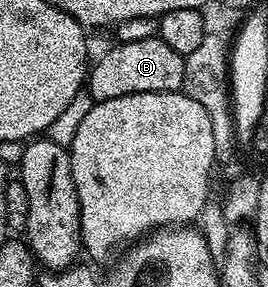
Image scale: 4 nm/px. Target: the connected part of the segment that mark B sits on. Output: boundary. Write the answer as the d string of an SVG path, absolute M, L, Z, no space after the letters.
M159 35L150 39L138 39L138 43L116 43L100 58L95 58L90 72L86 77L86 92L93 102L106 99L118 99L122 95L135 93L175 93L184 88L184 66L186 58L178 51L173 51Z

